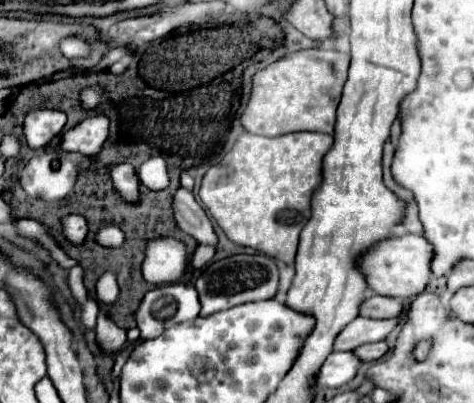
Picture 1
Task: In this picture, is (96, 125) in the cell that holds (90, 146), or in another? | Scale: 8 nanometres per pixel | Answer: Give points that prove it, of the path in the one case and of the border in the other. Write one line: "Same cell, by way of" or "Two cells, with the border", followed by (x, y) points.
Same cell, by way of (101, 137)

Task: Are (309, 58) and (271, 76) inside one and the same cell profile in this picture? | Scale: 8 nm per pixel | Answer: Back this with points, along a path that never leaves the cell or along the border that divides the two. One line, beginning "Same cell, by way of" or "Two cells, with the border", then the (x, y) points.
Same cell, by way of (270, 75)

